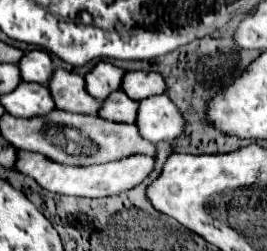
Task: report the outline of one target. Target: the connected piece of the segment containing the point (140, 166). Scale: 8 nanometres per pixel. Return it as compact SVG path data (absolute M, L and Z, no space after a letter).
M18 151L18 161L16 169L40 183L46 191L60 193L60 195L80 195L80 197L108 197L108 195L118 195L124 193L136 185L140 185L144 179L150 177L154 171L154 161L146 155L130 155L114 163L106 165L90 165L90 167L68 167L60 165L56 161L50 161L48 157L40 153L30 153L30 151Z

